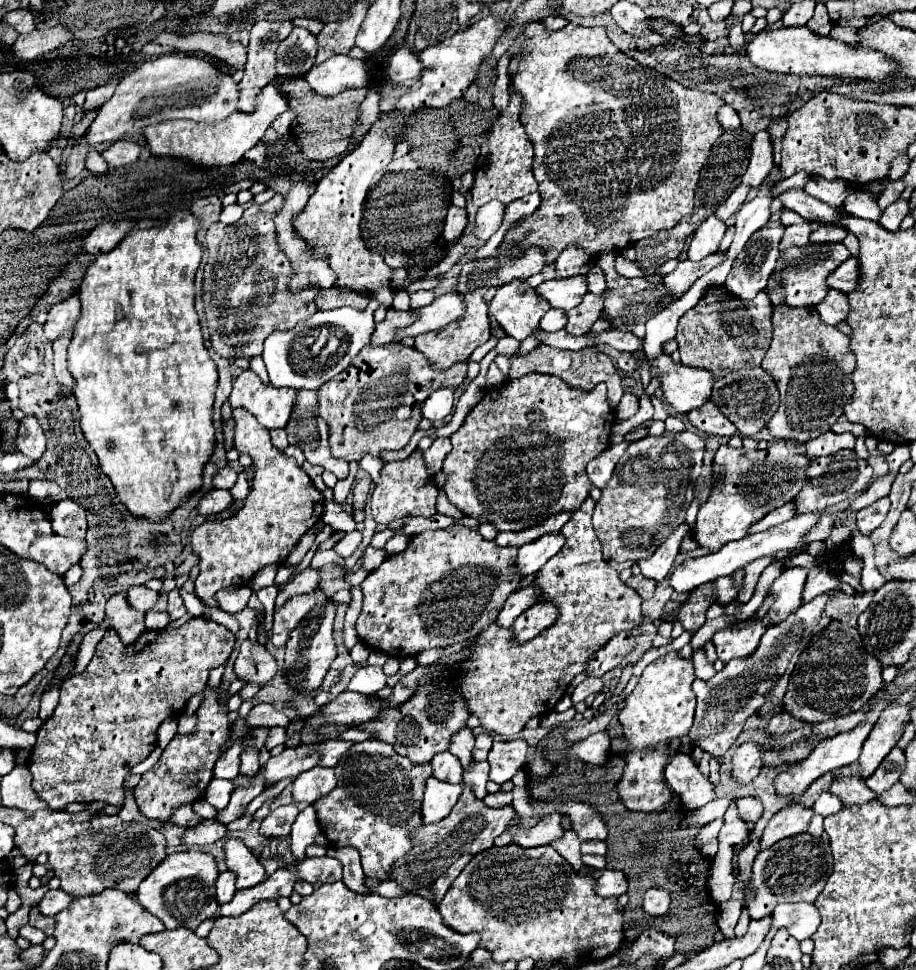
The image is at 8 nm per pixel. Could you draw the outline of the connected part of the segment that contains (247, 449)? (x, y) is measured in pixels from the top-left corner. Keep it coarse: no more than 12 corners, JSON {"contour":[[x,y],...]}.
{"contour":[[246,409],[234,449],[252,459],[242,509],[190,535],[196,593],[282,565],[324,497]]}

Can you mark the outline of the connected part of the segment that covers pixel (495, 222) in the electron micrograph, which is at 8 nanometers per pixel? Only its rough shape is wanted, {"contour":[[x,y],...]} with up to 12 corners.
{"contour":[[482,205],[476,213],[476,237],[488,241],[500,227],[504,205]]}

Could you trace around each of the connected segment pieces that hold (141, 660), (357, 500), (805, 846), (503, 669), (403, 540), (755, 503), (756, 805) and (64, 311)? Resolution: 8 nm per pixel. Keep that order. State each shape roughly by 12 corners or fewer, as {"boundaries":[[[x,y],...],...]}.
{"boundaries":[[[204,617],[114,629],[36,733],[54,811],[122,781],[230,657]],[[358,481],[352,491],[352,515],[366,509],[370,481]],[[810,833],[756,855],[746,909],[814,903],[832,873],[830,845]],[[586,497],[532,587],[558,619],[524,645],[488,627],[460,693],[488,733],[548,715],[642,621]],[[396,534],[384,549],[389,555],[402,553],[409,543],[409,537]],[[720,445],[692,527],[716,553],[806,481],[804,449]],[[754,797],[736,799],[742,821],[756,823],[762,803]],[[78,295],[56,303],[44,323],[46,337],[58,339],[76,325]]]}

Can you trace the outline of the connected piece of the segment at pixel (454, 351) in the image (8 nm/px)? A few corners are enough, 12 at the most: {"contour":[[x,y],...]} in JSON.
{"contour":[[488,287],[464,291],[452,333],[416,337],[434,369],[468,361],[490,339]]}

